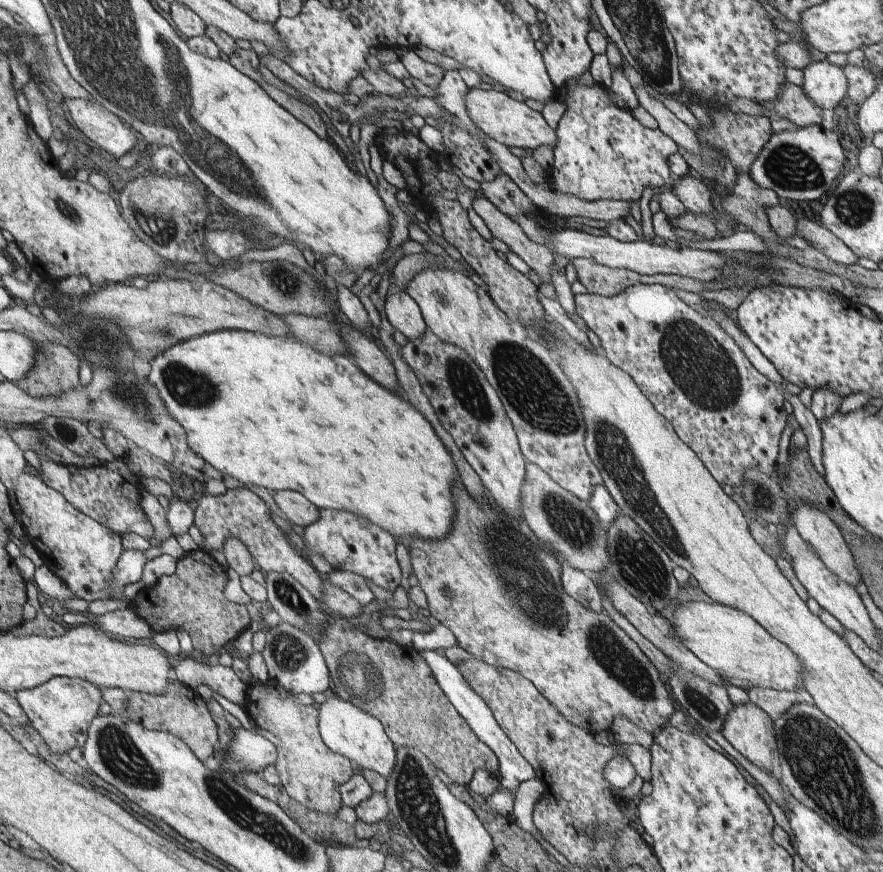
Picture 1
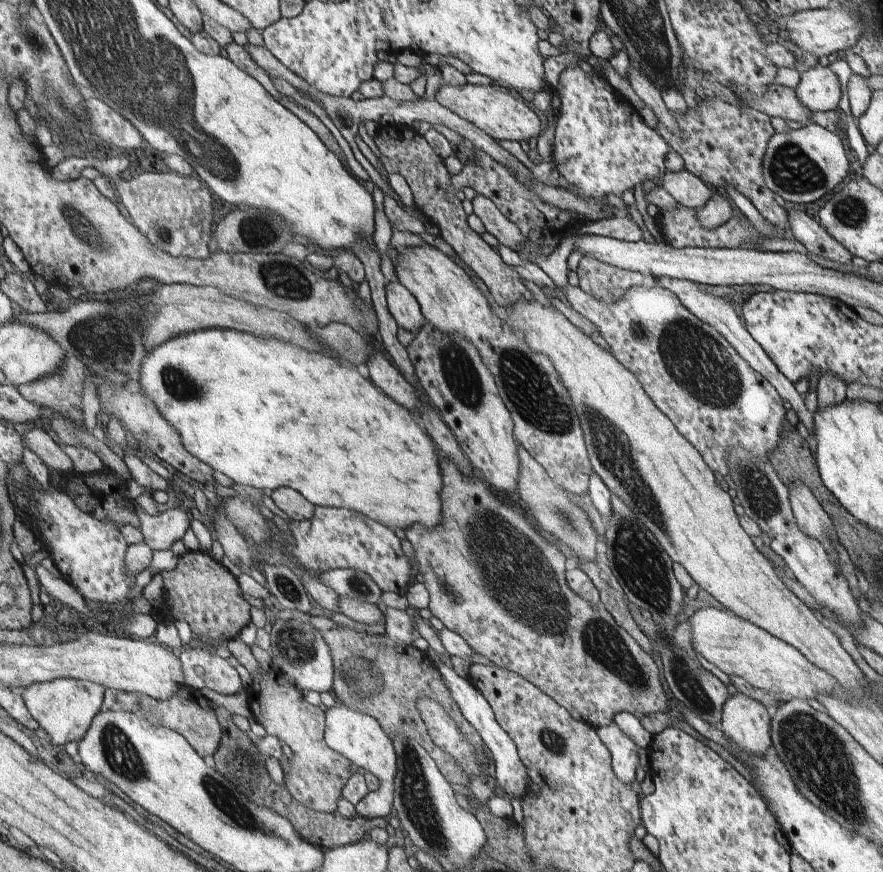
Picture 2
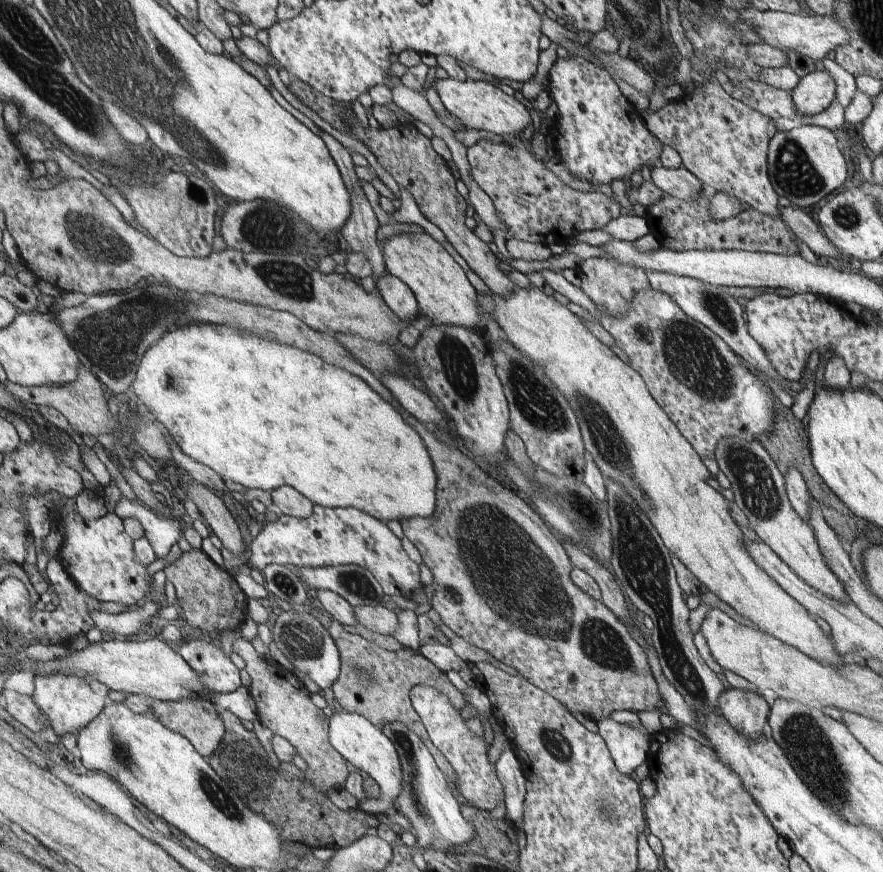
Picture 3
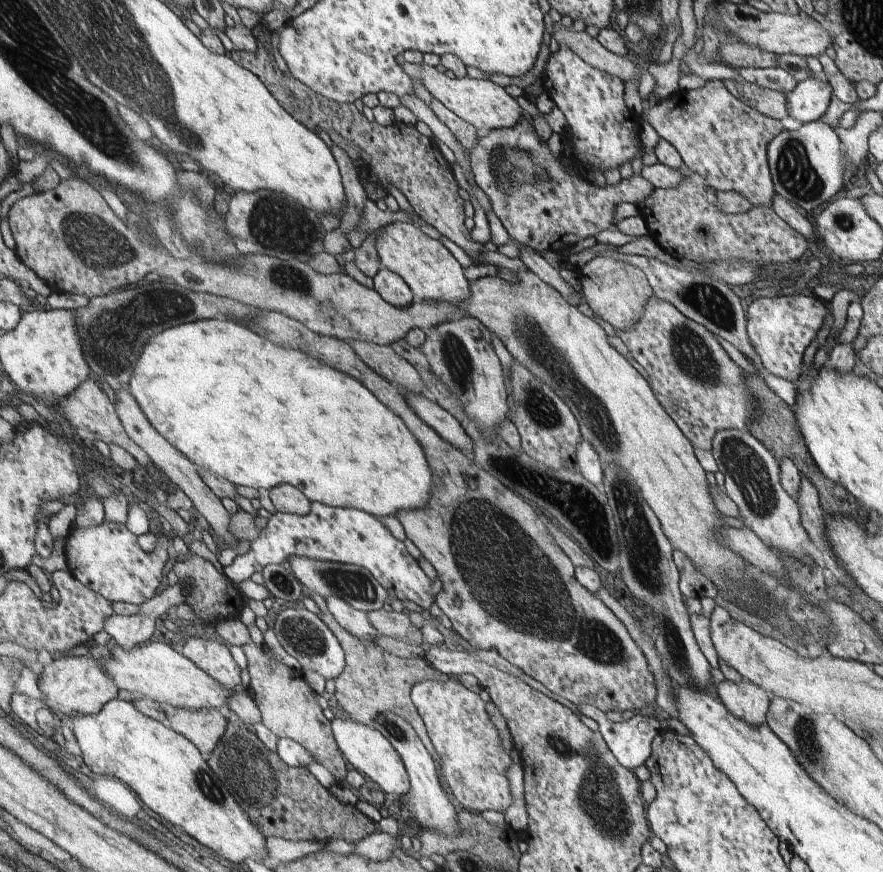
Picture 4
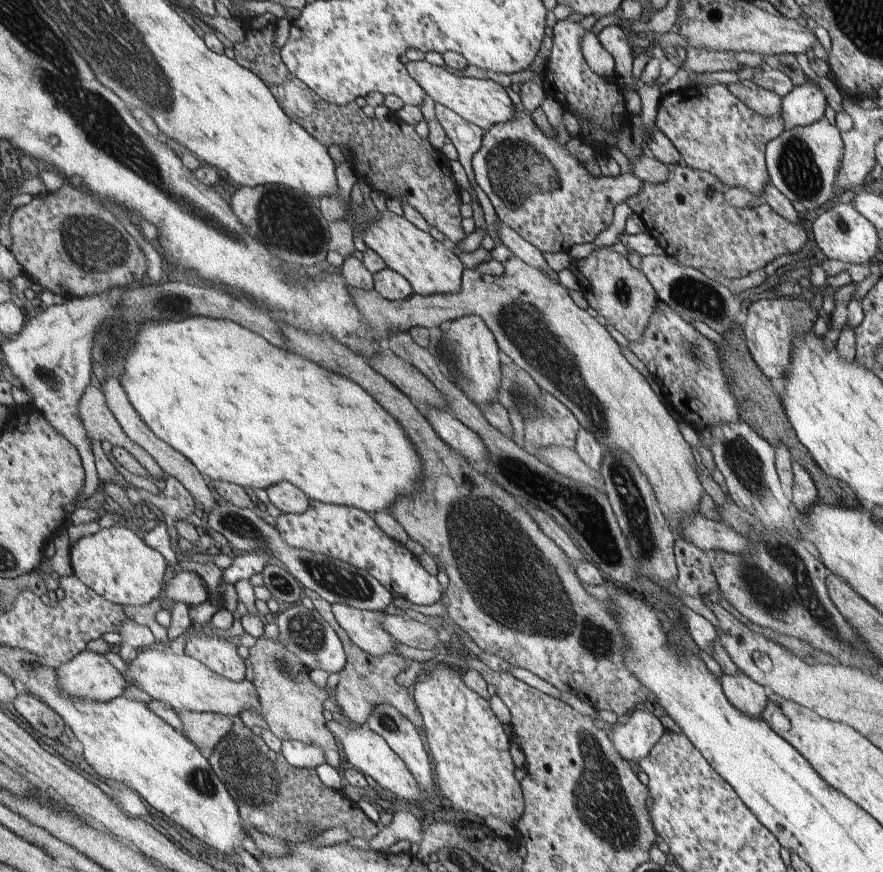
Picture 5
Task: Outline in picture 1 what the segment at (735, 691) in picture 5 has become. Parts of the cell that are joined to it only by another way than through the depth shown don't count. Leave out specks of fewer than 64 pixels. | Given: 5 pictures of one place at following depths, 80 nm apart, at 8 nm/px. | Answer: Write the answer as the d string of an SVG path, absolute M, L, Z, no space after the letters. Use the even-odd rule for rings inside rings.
M752 701L734 705L721 730L724 738L752 764L772 772L776 739L773 720Z

